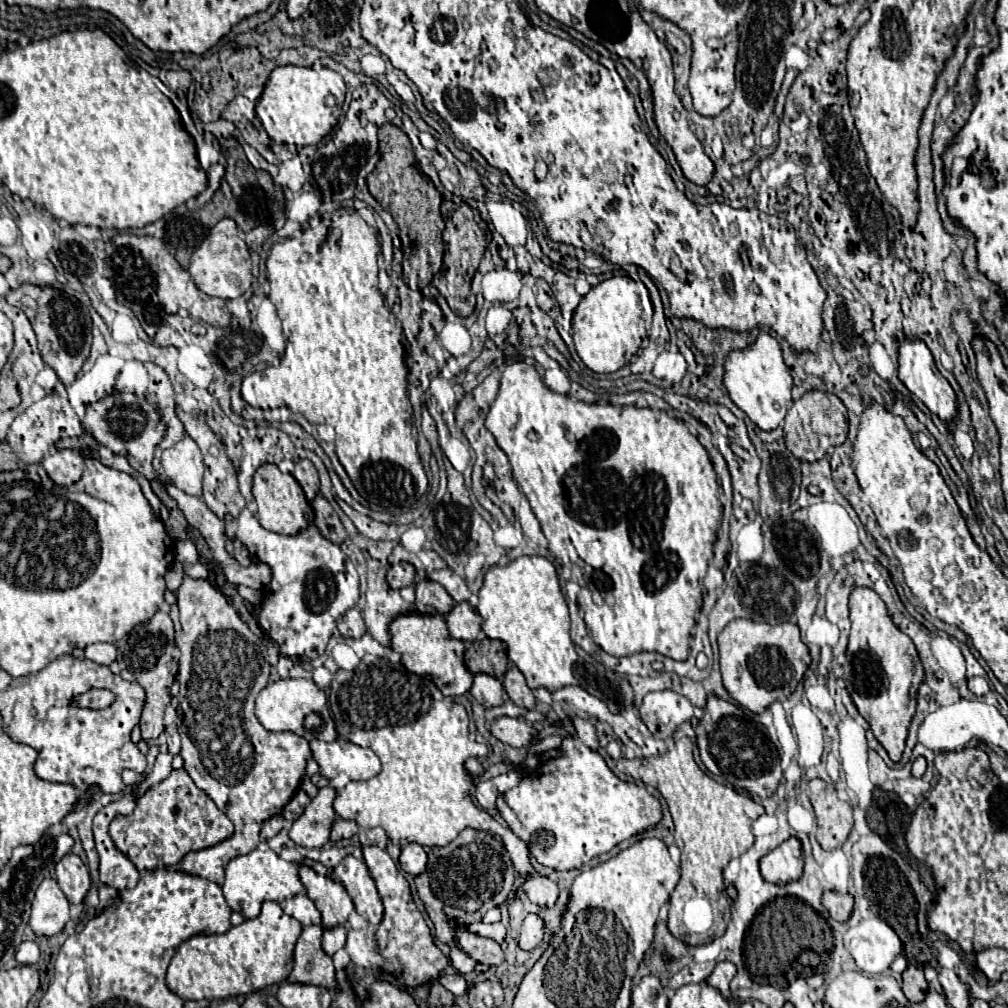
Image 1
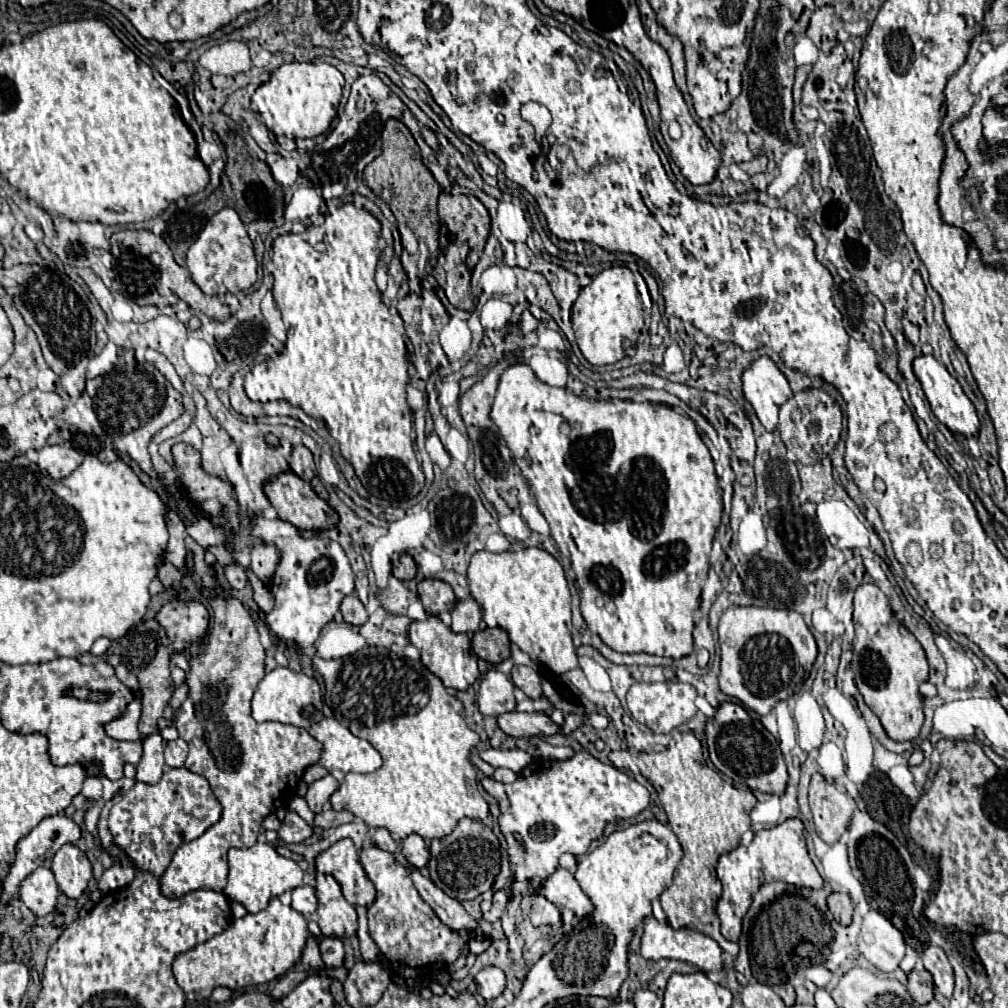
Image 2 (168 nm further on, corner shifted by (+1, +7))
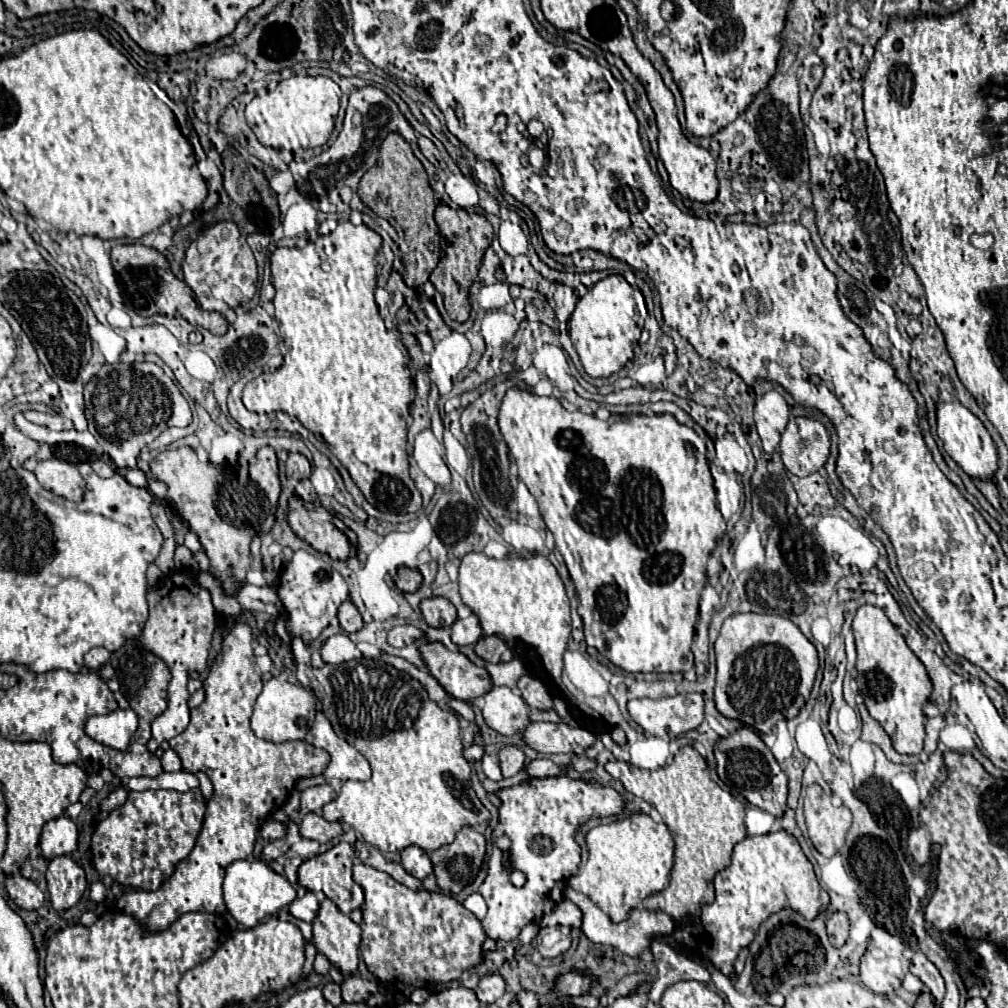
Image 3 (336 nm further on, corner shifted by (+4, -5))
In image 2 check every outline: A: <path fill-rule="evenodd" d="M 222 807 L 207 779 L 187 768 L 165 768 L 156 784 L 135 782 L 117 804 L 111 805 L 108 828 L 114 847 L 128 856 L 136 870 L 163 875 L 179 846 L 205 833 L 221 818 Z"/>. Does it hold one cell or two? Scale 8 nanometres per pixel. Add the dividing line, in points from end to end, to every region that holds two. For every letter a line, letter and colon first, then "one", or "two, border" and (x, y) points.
A: one

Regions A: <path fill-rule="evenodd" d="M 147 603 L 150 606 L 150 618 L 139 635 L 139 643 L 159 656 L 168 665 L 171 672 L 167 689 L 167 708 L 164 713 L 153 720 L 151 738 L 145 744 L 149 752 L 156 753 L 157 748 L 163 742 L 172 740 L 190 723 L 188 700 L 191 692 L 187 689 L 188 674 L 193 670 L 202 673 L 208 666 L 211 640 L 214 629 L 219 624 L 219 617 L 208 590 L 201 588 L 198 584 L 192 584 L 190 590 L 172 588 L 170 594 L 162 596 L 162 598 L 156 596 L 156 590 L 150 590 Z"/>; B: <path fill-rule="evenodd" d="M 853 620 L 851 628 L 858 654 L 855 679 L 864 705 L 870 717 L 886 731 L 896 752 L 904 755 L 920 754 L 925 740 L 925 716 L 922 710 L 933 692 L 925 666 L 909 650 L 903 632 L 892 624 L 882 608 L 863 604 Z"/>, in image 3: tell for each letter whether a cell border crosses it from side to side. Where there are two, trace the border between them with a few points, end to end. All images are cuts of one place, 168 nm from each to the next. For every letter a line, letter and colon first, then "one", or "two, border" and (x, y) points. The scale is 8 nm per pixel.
A: one
B: one

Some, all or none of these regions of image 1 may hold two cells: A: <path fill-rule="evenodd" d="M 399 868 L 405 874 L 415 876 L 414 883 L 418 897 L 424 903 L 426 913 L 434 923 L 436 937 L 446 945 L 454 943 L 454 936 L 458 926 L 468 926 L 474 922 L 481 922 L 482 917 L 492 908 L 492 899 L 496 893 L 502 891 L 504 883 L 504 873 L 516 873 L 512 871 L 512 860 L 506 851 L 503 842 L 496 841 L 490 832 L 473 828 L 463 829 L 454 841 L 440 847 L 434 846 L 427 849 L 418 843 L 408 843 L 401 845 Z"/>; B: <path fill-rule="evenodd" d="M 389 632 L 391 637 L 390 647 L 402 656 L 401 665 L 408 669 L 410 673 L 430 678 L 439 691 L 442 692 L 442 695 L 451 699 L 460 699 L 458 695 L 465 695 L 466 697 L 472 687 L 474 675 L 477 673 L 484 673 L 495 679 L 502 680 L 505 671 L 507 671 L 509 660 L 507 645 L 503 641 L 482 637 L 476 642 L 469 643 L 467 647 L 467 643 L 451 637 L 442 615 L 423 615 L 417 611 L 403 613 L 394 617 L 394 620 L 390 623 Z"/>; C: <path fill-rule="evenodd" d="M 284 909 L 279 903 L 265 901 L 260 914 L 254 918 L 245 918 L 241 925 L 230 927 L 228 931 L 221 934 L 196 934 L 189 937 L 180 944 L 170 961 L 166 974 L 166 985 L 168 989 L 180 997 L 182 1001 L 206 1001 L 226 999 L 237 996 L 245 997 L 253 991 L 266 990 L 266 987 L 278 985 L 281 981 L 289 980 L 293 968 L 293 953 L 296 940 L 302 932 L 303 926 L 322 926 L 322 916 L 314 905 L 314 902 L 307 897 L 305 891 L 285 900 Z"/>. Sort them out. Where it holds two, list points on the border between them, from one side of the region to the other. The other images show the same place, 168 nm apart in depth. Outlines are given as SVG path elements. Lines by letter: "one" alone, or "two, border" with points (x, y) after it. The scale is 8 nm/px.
A: two, border (426, 849), (425, 868), (415, 876)
B: two, border (466, 646), (463, 652), (463, 660), (465, 666), (473, 675)
C: two, border (282, 910), (293, 916), (303, 925)

